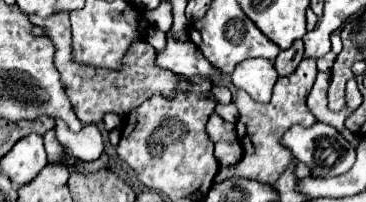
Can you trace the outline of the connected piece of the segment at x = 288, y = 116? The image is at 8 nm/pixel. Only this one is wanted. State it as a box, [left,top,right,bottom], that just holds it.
[215,58,317,184]

